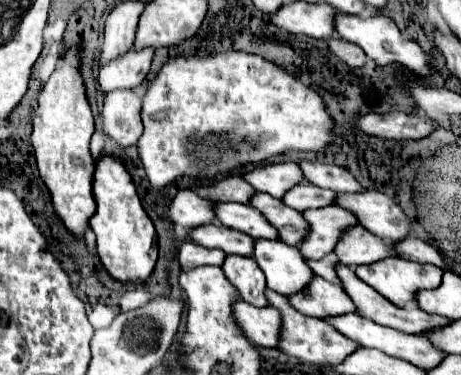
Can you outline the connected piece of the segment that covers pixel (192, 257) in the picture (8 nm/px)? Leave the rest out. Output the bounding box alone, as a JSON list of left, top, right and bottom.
[178,241,226,269]

